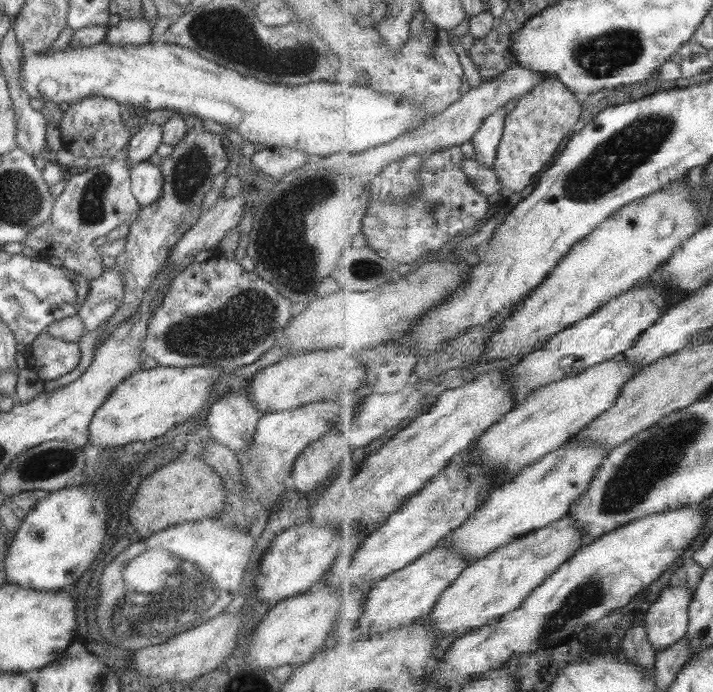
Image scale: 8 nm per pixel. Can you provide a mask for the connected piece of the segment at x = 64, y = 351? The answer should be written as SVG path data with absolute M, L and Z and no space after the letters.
M45 331L37 334L35 340L25 346L23 354L26 368L47 384L73 370L79 364L80 357L77 343L51 338Z

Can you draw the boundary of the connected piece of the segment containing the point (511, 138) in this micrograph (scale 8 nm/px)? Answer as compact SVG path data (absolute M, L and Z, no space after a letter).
M549 77L538 82L533 90L519 98L515 108L506 118L506 127L494 164L495 172L501 177L506 192L521 192L533 178L549 166L549 162L559 152L563 140L573 135L573 126L581 116L581 102L564 82Z

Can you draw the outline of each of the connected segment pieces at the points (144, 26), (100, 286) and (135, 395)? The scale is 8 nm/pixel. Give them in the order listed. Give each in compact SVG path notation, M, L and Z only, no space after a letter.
M131 18L129 20L119 20L114 26L107 26L102 42L111 46L133 45L139 46L147 44L151 38L151 29L154 20L142 18Z
M116 265L104 268L97 278L88 282L89 291L76 315L81 318L85 332L92 332L115 314L123 301L125 284Z
M159 366L135 371L124 378L95 409L86 430L87 444L99 448L121 448L129 442L147 442L187 418L204 414L211 404L211 386L218 382L221 370L210 366Z

